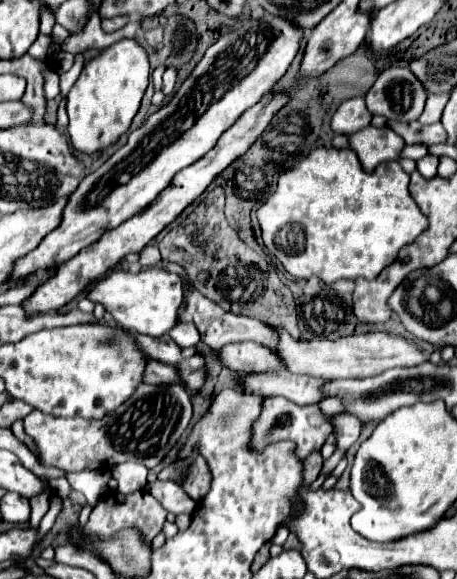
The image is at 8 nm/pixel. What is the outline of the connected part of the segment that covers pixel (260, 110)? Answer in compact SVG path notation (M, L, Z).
M267 94L257 106L251 106L229 130L225 130L225 134L221 136L221 142L217 142L217 146L213 146L213 150L209 150L209 154L205 154L205 158L201 158L201 162L195 162L193 166L189 166L189 170L181 170L181 174L177 174L177 178L173 178L173 182L169 184L169 190L163 190L149 208L145 208L141 214L135 214L133 218L129 218L121 226L109 230L105 236L101 236L101 240L97 240L89 248L81 250L75 258L71 258L65 264L61 264L51 274L51 278L47 282L43 282L21 304L25 314L57 312L61 306L65 306L71 300L75 300L89 284L93 284L95 280L105 276L111 268L115 268L127 254L141 252L167 224L171 224L197 196L201 196L205 192L205 188L211 184L211 180L219 172L223 172L231 162L241 158L245 154L245 150L249 150L249 146L257 140L257 136L267 128L267 124L271 122L273 114L281 106L285 106L287 100L289 100L287 94Z

